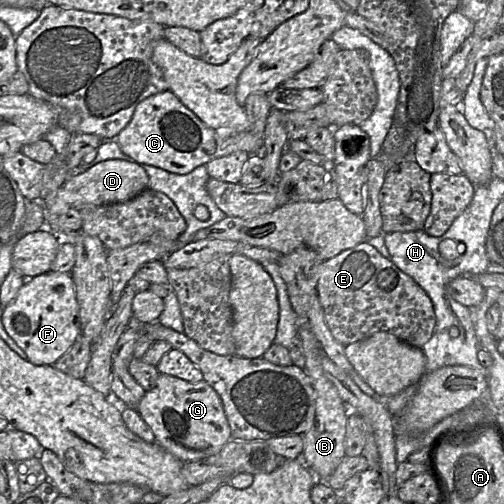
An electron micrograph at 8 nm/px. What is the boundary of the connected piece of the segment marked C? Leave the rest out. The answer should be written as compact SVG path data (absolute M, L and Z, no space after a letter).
M166 89L141 101L116 142L121 151L136 163L148 164L175 174L187 174L210 160L237 151L256 154L263 150L263 139L250 131L221 137L216 130L204 124L179 98Z

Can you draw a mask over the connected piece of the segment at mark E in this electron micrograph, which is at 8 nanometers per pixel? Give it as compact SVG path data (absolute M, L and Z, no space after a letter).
M368 241L324 260L316 289L333 337L345 346L386 331L422 348L435 331L437 321L429 295Z

